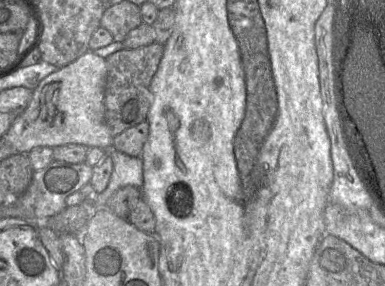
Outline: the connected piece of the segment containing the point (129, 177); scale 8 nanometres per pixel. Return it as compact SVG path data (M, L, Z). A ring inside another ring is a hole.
M114 148L105 149L113 161L113 171L107 188L95 194L94 210L105 209L107 201L124 186L135 186L141 189L143 185L143 163L141 157L134 157L117 151Z

